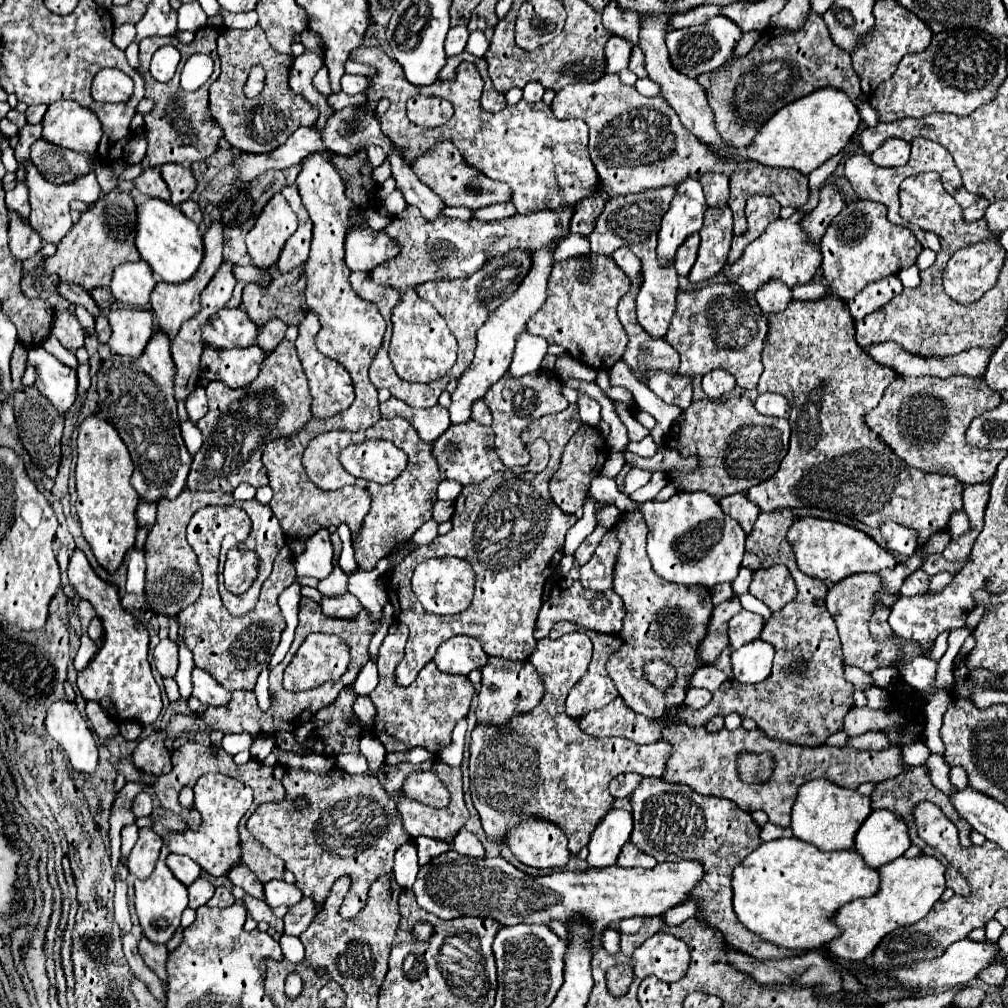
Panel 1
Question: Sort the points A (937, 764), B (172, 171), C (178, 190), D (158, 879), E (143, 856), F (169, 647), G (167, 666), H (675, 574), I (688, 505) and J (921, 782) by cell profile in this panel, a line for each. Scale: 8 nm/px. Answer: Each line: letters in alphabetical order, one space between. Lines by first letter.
A
B C
D
E
F G
H I
J

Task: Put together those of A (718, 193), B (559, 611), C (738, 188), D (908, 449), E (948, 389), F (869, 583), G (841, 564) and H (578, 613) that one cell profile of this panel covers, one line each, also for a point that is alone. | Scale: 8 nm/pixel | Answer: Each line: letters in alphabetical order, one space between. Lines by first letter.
A
B H
C
D E
F
G

